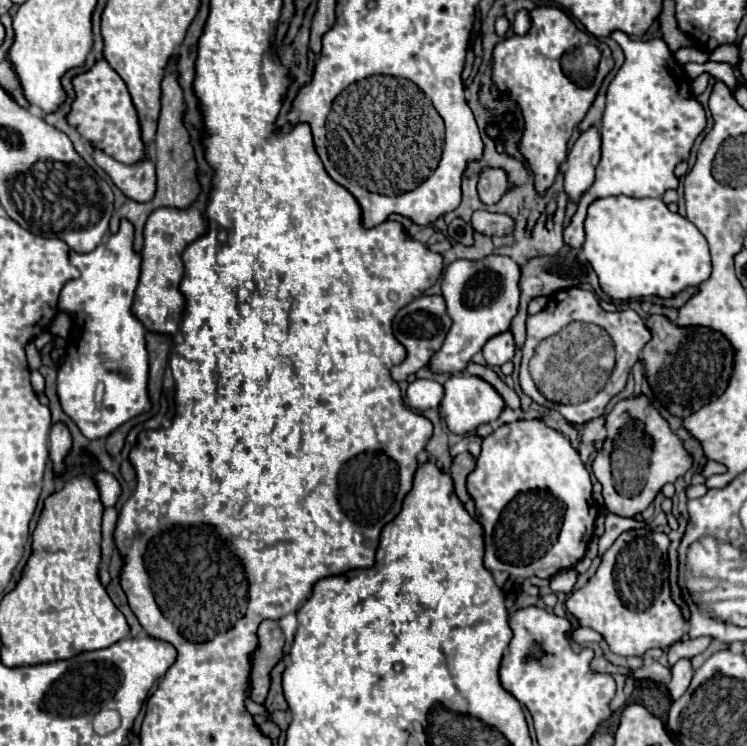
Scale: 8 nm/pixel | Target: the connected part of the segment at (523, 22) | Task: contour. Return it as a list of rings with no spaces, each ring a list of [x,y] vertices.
[[[527,10],[517,12],[515,22],[513,22],[513,28],[515,28],[515,34],[525,34],[529,30],[529,12]]]

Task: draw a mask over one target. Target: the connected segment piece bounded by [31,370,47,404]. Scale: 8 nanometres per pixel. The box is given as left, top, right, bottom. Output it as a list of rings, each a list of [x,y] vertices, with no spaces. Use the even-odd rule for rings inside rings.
[[[37,370],[31,372],[31,384],[33,384],[33,390],[37,392],[39,400],[41,400],[43,404],[47,404],[47,398],[45,398],[45,394],[43,394],[43,386],[45,386],[45,382],[43,382],[43,376],[41,376]]]

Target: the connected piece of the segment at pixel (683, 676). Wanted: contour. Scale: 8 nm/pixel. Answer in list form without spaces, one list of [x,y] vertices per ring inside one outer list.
[[[681,658],[681,660],[671,668],[671,672],[673,672],[673,678],[671,678],[667,690],[669,690],[671,700],[677,700],[677,698],[685,692],[685,688],[689,686],[689,682],[691,682],[695,670],[693,670],[689,658]]]

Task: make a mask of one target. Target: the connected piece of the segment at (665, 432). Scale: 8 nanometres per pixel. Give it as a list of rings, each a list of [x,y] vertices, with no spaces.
[[[645,396],[617,402],[615,408],[607,414],[605,424],[607,424],[607,438],[597,458],[593,460],[593,472],[597,480],[603,484],[603,500],[607,510],[617,516],[633,518],[641,514],[655,500],[655,496],[667,482],[675,482],[691,468],[691,456],[685,452],[681,440],[669,430],[665,418],[649,404]]]

